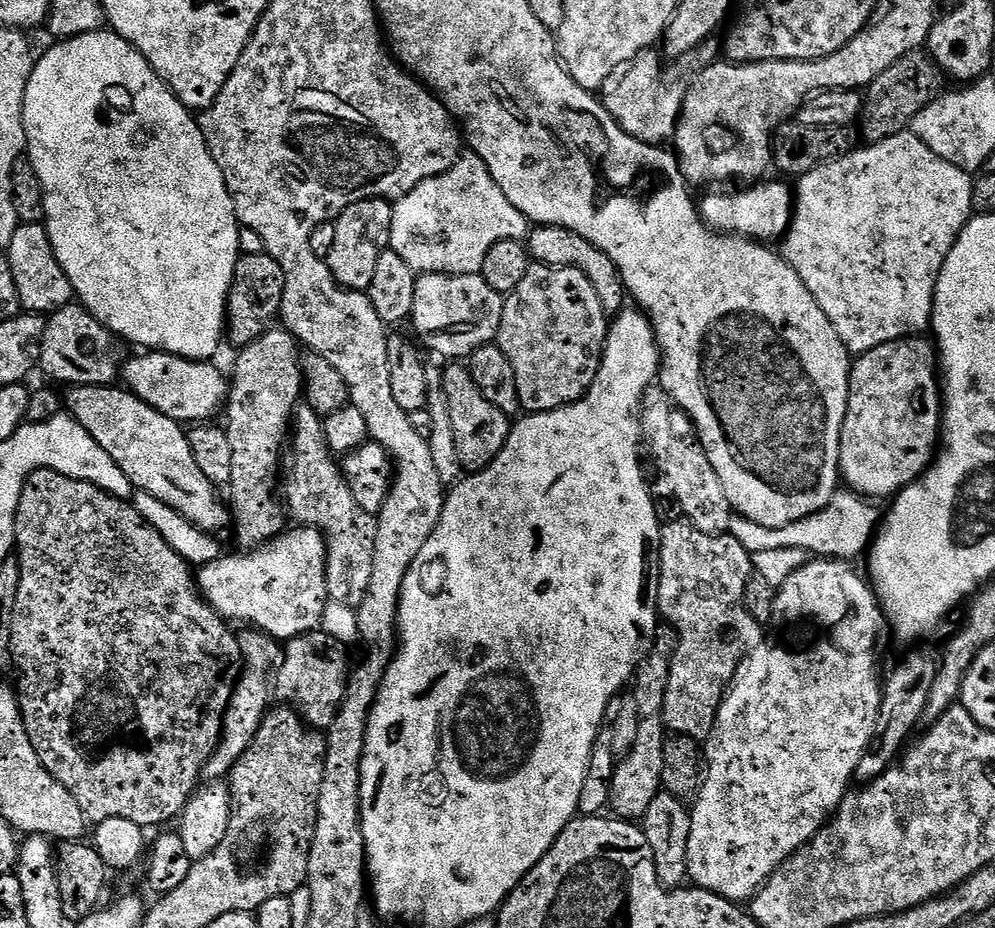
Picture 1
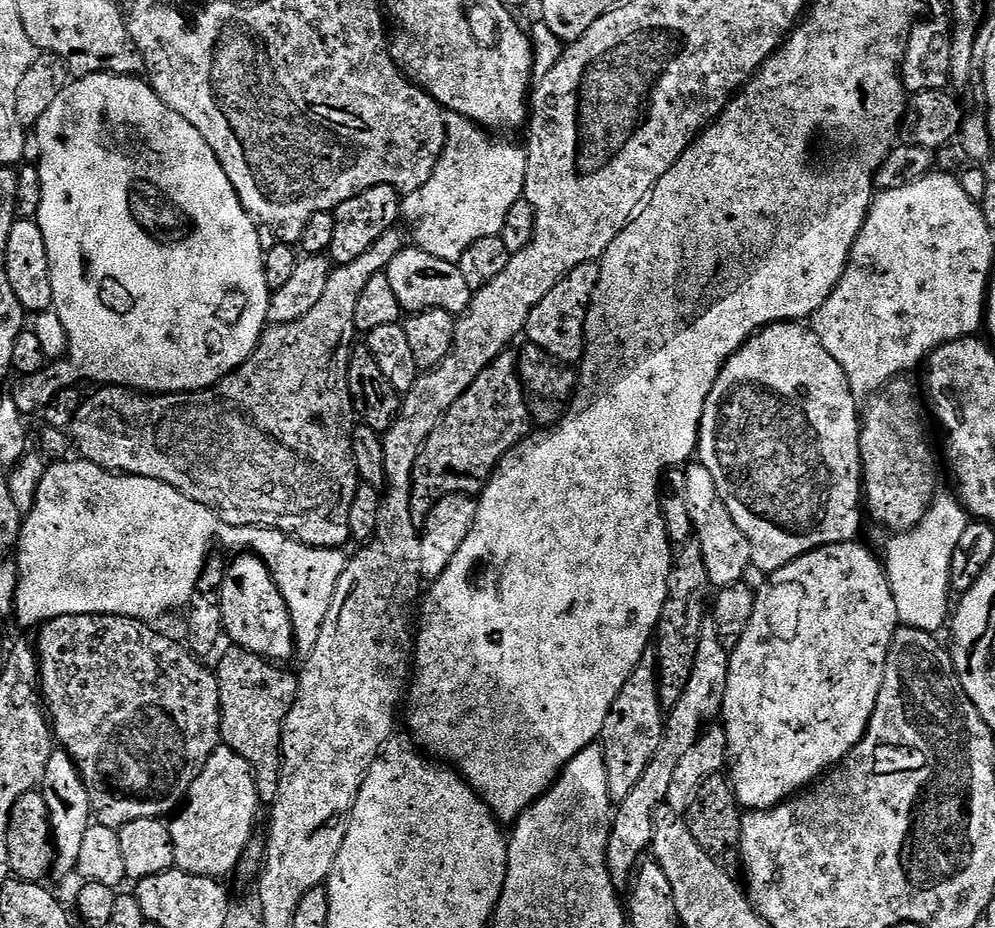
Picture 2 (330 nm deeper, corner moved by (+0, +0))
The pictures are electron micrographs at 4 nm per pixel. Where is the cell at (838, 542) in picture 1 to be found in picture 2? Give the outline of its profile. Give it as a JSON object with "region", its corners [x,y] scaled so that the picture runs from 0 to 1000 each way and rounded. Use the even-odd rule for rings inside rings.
{"region":[[[942,533],[941,538],[933,544],[931,554],[925,564],[918,569],[911,569],[896,575],[892,587],[886,594],[888,615],[892,619],[894,636],[898,640],[898,653],[903,653],[903,666],[910,677],[922,677],[928,681],[944,682],[944,677],[954,671],[955,651],[953,655],[953,641],[959,638],[957,628],[957,602],[963,584],[967,584],[967,575],[971,575],[975,564],[975,553],[960,533]]]}

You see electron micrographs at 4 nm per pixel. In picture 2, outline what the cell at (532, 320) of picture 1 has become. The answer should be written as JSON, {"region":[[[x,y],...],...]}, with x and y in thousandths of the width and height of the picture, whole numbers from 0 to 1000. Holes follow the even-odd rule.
{"region":[[[599,282],[582,284],[577,291],[573,291],[573,295],[566,297],[557,313],[553,313],[553,317],[549,317],[549,321],[545,321],[545,325],[541,325],[541,330],[535,333],[527,352],[530,370],[540,371],[566,392],[582,393],[587,387],[591,332],[595,329],[595,318],[601,308],[602,298],[603,287]]]}

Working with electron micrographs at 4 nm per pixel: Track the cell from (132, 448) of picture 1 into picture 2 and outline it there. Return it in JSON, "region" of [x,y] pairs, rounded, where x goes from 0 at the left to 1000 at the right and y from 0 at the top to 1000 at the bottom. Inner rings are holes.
{"region":[[[241,597],[229,612],[229,634],[220,635],[221,652],[225,663],[225,680],[238,698],[254,703],[265,711],[289,713],[299,697],[295,684],[291,657],[274,629],[271,614],[259,599]]]}

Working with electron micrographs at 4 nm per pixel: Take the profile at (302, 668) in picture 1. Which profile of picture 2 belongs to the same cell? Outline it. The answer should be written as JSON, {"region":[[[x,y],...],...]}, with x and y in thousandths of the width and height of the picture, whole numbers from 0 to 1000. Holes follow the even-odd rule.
{"region":[[[230,697],[229,704],[221,708],[215,723],[221,740],[221,796],[234,806],[247,821],[251,821],[257,839],[257,856],[266,867],[272,869],[281,850],[281,792],[287,774],[297,755],[298,730],[288,724],[288,719],[272,711],[265,711],[245,698]]]}

